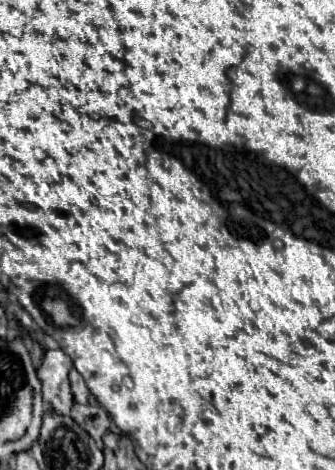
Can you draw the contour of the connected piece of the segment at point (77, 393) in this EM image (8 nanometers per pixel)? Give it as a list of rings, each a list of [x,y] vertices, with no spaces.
[[[71,370],[69,380],[71,380],[71,388],[73,388],[75,402],[79,402],[79,404],[89,404],[91,394],[89,394],[89,390],[87,390],[87,386],[85,386],[81,374],[77,374],[77,370]]]

